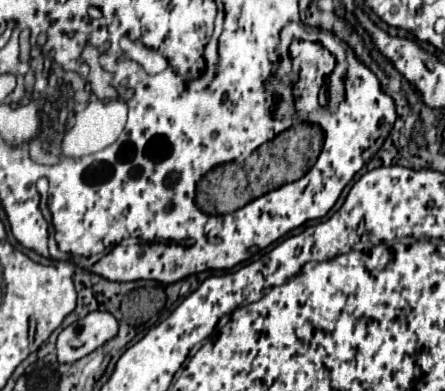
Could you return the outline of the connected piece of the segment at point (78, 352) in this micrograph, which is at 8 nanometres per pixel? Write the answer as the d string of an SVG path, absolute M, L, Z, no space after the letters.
M90 312L86 318L70 324L68 328L64 328L56 340L56 352L58 352L58 362L60 364L72 364L84 356L88 356L90 352L98 350L100 346L104 346L108 340L112 340L118 334L118 322L110 312Z

